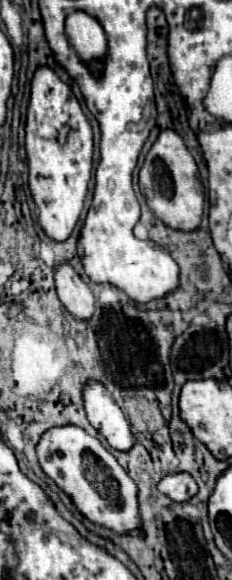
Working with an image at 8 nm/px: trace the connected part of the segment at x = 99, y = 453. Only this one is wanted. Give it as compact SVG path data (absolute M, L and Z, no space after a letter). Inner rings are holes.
M58 426L42 436L36 450L42 470L64 494L72 498L74 506L86 520L118 534L144 534L138 508L138 486L96 438L88 436L78 426Z

